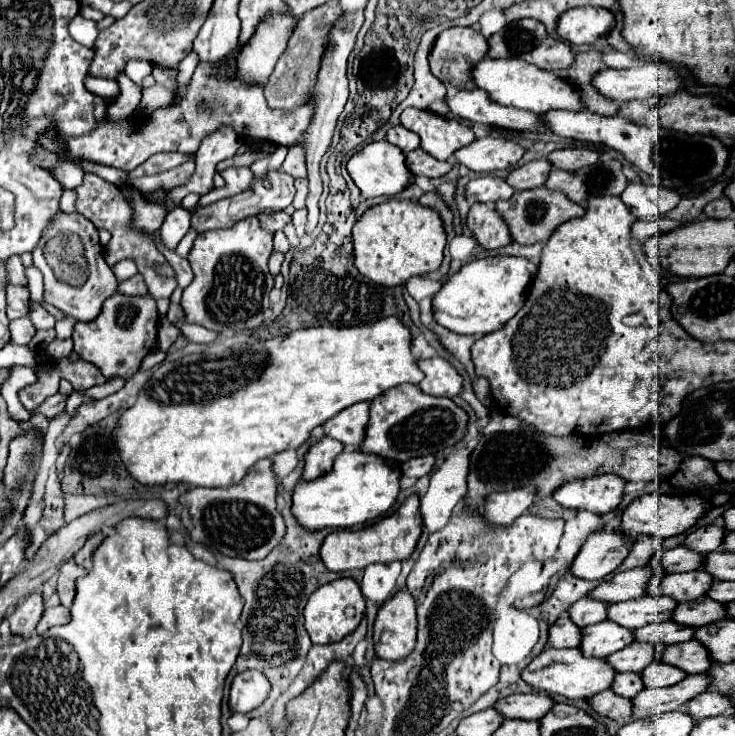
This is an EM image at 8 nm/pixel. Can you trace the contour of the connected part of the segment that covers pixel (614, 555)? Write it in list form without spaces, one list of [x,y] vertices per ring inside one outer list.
[[[596,530],[580,548],[570,570],[584,580],[600,580],[624,562],[630,544],[632,538],[620,530]]]

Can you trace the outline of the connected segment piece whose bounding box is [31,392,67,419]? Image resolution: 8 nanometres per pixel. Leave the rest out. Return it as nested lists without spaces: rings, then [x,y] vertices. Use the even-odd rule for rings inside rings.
[[[57,392],[54,396],[46,399],[38,408],[31,412],[33,414],[42,413],[51,419],[65,410],[67,397]]]

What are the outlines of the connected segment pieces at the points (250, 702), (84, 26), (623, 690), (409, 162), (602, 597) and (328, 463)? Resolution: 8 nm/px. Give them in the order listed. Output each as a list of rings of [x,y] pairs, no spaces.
[[[256,670],[240,672],[230,688],[230,710],[236,714],[248,714],[258,708],[270,694],[270,682]]]
[[[80,14],[70,22],[70,34],[76,42],[92,48],[96,36],[98,36],[98,28],[96,28],[96,22],[92,20],[84,20]]]
[[[632,672],[616,674],[614,676],[614,682],[612,682],[612,692],[616,692],[618,696],[624,696],[624,698],[636,696],[642,688],[644,688],[644,684],[642,684],[640,676],[638,674],[632,674]]]
[[[422,148],[412,150],[406,154],[406,166],[414,176],[426,176],[426,178],[440,178],[452,170],[452,162],[440,162]]]
[[[646,566],[644,568],[632,568],[632,570],[616,574],[608,582],[598,584],[592,590],[592,596],[588,596],[588,598],[608,602],[608,604],[632,600],[632,598],[638,598],[644,594],[644,586],[650,582],[650,578],[652,578],[652,570],[648,570]]]
[[[322,438],[320,442],[312,444],[312,448],[306,454],[306,466],[304,466],[304,480],[314,480],[324,476],[332,470],[334,458],[344,450],[344,444],[340,444],[334,438]]]

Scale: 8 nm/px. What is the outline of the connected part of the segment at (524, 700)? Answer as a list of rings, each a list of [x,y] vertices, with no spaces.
[[[538,692],[512,694],[494,704],[494,708],[502,714],[502,718],[510,718],[510,720],[540,720],[550,712],[552,706],[554,700]]]

